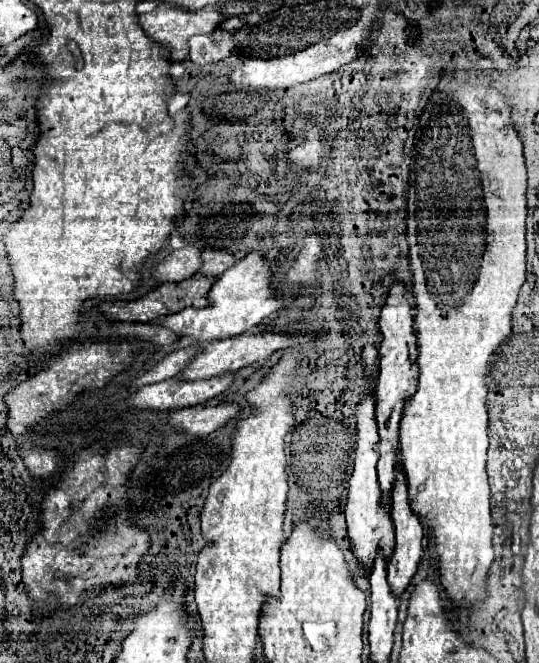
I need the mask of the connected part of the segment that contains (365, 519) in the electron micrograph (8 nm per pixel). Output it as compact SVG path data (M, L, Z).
M370 391L362 393L362 401L356 405L356 433L358 433L358 441L356 441L356 449L354 449L352 475L348 479L346 523L348 523L348 535L352 541L352 549L358 557L358 561L362 561L366 565L366 569L370 569L378 547L382 547L386 557L392 555L392 547L394 547L394 527L392 527L390 503L384 501L384 493L378 483L378 471L376 471L378 455L374 453L374 445L378 443L378 429L374 423L374 397Z

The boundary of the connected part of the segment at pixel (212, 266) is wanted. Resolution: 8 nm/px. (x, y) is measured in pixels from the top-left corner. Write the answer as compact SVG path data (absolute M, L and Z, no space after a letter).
M204 251L202 253L202 265L200 265L200 275L212 275L218 277L222 275L228 267L232 267L236 263L236 257L224 251Z

